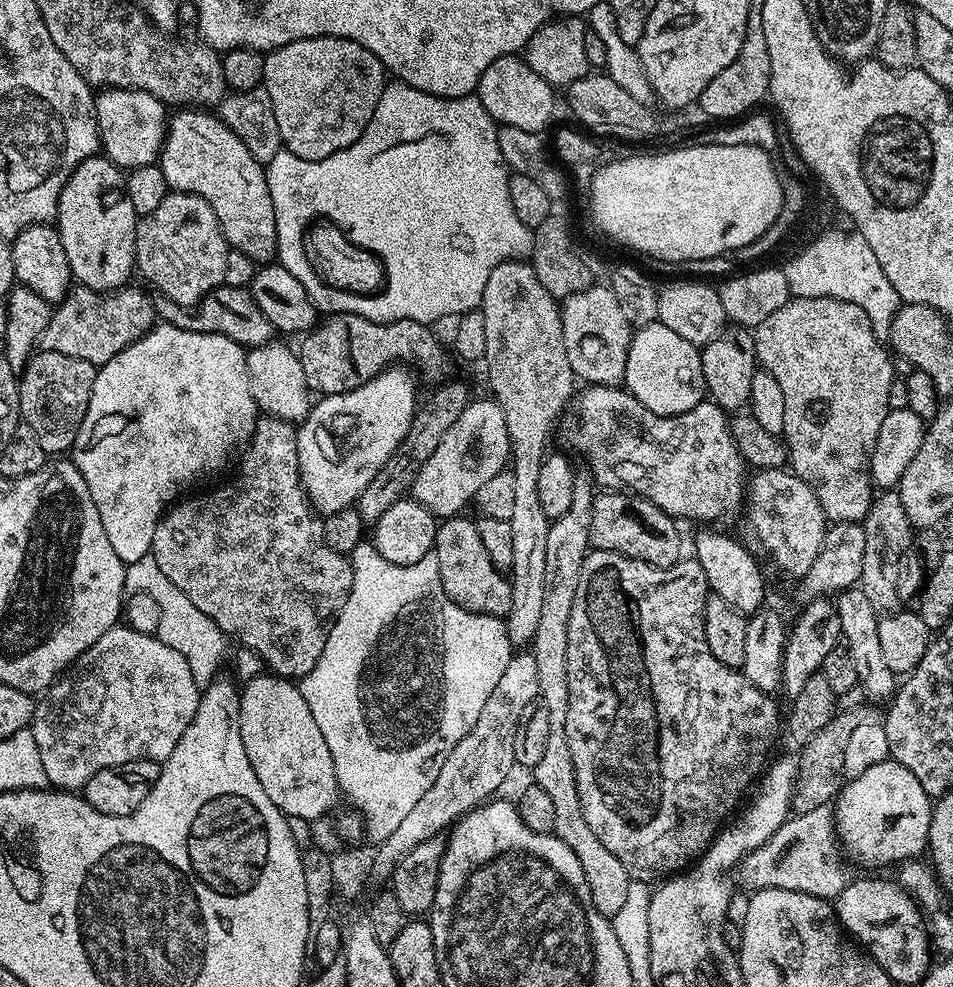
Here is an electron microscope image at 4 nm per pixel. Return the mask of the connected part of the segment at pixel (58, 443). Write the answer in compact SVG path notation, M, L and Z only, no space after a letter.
M40 350L29 360L23 372L19 373L20 415L23 423L30 425L34 434L38 434L38 442L44 452L67 453L78 438L78 430L90 406L96 369L97 365L82 358Z

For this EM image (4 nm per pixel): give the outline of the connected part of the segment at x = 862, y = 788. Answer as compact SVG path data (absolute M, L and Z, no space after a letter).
M891 758L878 762L878 766L870 766L870 770L851 777L840 789L840 795L835 797L834 815L839 847L848 851L849 861L857 860L860 864L896 866L917 859L921 855L920 851L923 853L928 847L933 803L933 797L922 790L922 782L918 782L918 778L914 778L906 766Z

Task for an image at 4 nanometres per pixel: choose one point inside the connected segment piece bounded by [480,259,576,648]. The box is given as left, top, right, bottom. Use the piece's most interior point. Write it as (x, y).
(528, 369)

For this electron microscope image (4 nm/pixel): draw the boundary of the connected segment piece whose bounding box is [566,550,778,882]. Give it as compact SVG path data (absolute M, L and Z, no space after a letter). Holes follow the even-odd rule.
M589 551L582 566L582 578L586 580L588 572L592 572L592 562L594 562L594 566L600 566L600 568L616 562L616 572L620 574L620 580L626 580L622 584L626 584L626 590L632 590L632 596L638 598L642 632L644 632L646 648L648 648L648 666L650 666L650 676L652 676L652 686L654 686L654 696L651 699L654 705L650 706L650 710L646 710L648 722L634 722L634 728L628 730L624 734L624 738L616 736L612 740L612 734L608 734L608 724L604 726L604 722L600 722L598 706L592 706L592 710L584 712L584 704L582 704L582 708L580 708L580 702L574 704L574 696L592 696L590 702L594 702L596 692L592 694L592 687L596 688L596 684L592 684L592 680L586 680L584 676L576 676L576 672L584 672L584 656L580 656L580 648L576 648L576 640L572 640L572 631L566 630L566 670L568 671L568 682L571 686L570 706L566 714L566 742L570 746L570 758L574 762L578 802L582 804L582 814L586 818L586 826L590 826L590 830L594 830L594 834L598 837L598 842L602 842L602 846L606 846L606 850L610 850L614 854L614 858L618 858L618 862L622 862L622 866L626 866L626 874L631 879L653 882L652 880L657 879L656 881L659 881L661 878L671 877L673 874L679 873L685 866L691 865L715 839L716 834L723 827L724 821L728 818L726 816L732 810L734 812L737 809L746 788L751 782L753 785L755 778L761 773L767 761L766 754L772 744L778 724L778 710L772 700L774 698L767 692L760 692L749 679L745 678L741 669L728 667L724 663L718 662L714 654L711 653L710 646L706 643L704 626L704 611L706 610L710 589L706 582L706 574L697 560L681 558L678 563L669 568L655 568L641 560L637 564L628 564L628 561L630 561L630 557L617 552ZM652 666L665 666L664 684L658 682L660 670L652 672Z

